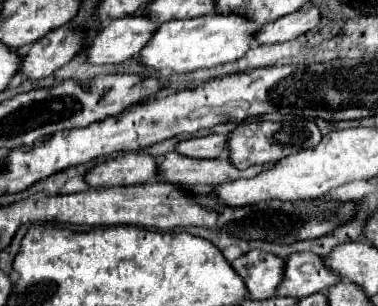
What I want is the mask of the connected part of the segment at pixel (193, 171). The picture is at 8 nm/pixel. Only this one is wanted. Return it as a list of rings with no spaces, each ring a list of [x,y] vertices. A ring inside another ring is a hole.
[[[168,152],[160,158],[160,176],[178,186],[220,186],[224,182],[234,182],[238,178],[252,178],[264,170],[270,170],[270,164],[256,164],[246,170],[238,170],[230,158],[214,160],[194,160],[178,152]]]

